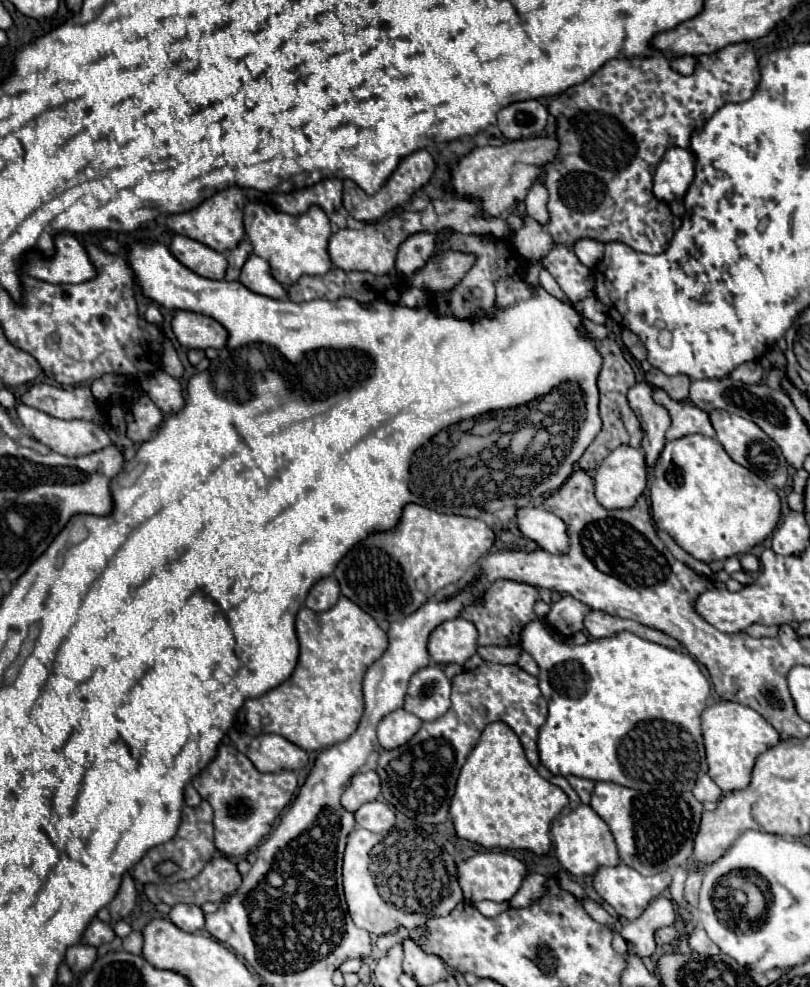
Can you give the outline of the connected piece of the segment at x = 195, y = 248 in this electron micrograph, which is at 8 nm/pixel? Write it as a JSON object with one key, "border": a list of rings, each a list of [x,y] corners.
{"border":[[[173,236],[171,240],[171,254],[189,270],[193,270],[199,276],[213,278],[213,280],[223,280],[227,260],[221,252],[211,250],[209,246],[185,238],[185,236]]]}

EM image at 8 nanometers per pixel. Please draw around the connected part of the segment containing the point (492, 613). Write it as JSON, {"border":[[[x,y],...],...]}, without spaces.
{"border":[[[497,580],[487,586],[485,600],[479,606],[467,606],[461,616],[475,624],[479,632],[479,644],[481,646],[519,646],[521,642],[521,628],[525,622],[535,618],[533,606],[539,598],[539,592],[535,586],[529,586],[525,582],[513,582],[513,580]]]}

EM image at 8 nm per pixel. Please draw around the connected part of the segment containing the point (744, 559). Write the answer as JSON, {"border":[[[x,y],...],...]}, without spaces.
{"border":[[[743,554],[739,560],[741,560],[741,566],[743,566],[743,570],[747,570],[747,572],[753,572],[753,574],[757,574],[757,572],[759,572],[759,568],[761,568],[761,564],[759,564],[757,556],[753,556],[753,554]]]}

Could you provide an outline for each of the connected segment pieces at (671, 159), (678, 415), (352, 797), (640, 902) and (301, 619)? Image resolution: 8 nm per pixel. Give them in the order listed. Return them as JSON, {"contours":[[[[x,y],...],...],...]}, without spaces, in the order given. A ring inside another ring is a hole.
{"contours":[[[[671,146],[661,158],[653,176],[653,194],[659,200],[671,202],[685,196],[695,174],[695,156],[691,150]]],[[[655,388],[655,400],[663,404],[671,414],[671,428],[667,430],[667,440],[683,438],[689,434],[703,434],[703,436],[715,436],[715,430],[709,422],[709,414],[691,402],[677,402],[665,394],[665,390]]],[[[375,770],[359,772],[359,774],[353,776],[349,788],[341,796],[341,804],[349,812],[355,812],[361,804],[367,804],[367,802],[377,800],[379,794],[381,794],[381,782],[379,782],[377,772]]],[[[619,864],[619,866],[613,866],[613,868],[599,868],[595,878],[593,878],[593,888],[597,890],[597,894],[617,910],[617,914],[621,918],[627,918],[627,920],[635,920],[643,908],[653,900],[657,898],[667,886],[671,884],[671,874],[669,872],[661,872],[661,874],[653,874],[653,876],[643,876],[639,874],[637,870],[625,866],[625,864]]],[[[339,596],[339,602],[327,612],[301,608],[295,628],[301,646],[295,672],[267,694],[249,698],[239,710],[235,726],[249,736],[279,734],[311,752],[343,742],[357,730],[357,722],[365,710],[361,692],[363,674],[385,652],[387,634],[345,596]]]]}

